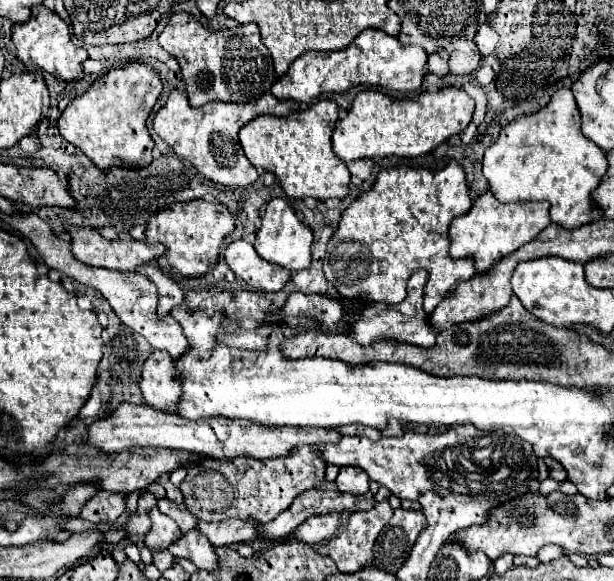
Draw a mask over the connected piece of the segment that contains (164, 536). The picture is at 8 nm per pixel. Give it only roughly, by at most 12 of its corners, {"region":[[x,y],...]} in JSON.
{"region":[[152,508],[152,530],[142,538],[150,552],[164,552],[182,532],[172,518]]}

